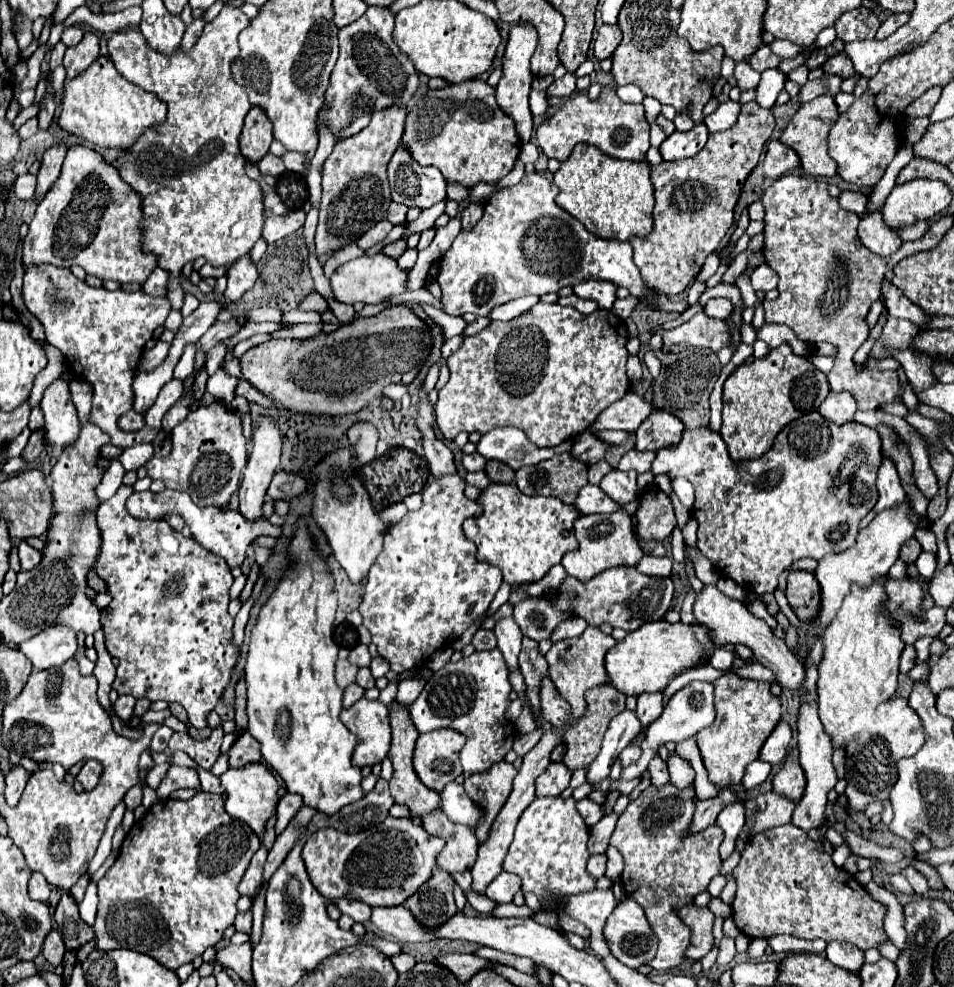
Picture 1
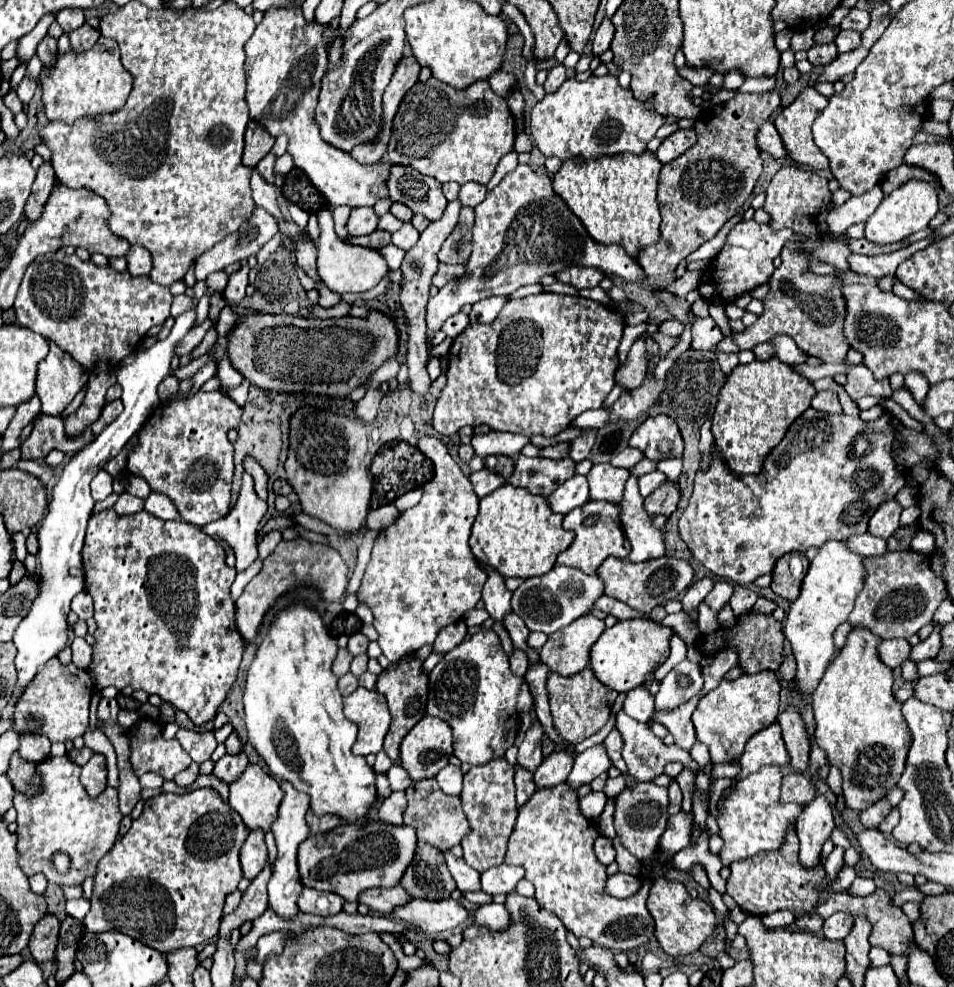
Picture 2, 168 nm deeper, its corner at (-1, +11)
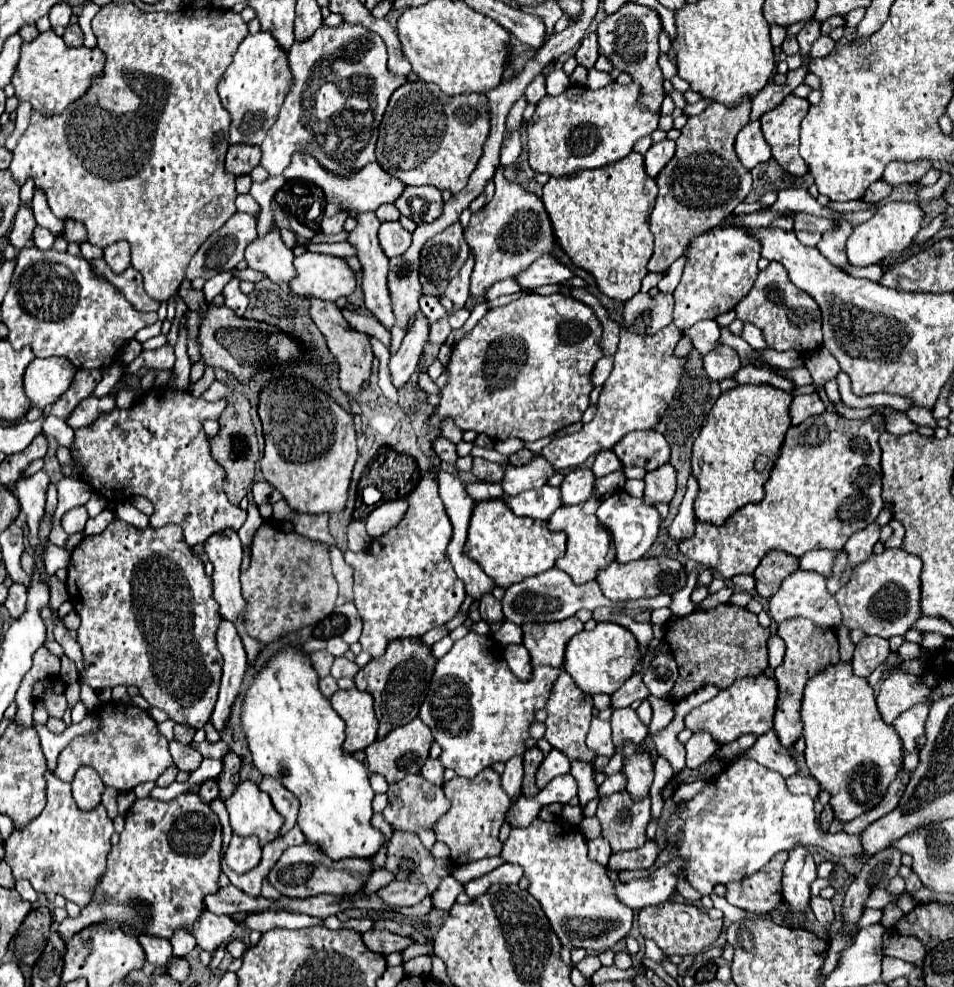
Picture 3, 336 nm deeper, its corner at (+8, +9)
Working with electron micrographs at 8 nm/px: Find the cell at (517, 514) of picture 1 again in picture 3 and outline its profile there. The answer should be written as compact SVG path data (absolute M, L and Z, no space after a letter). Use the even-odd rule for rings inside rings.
M483 500L473 510L465 554L475 560L499 588L509 588L529 576L553 568L563 552L565 532L551 532L545 520L519 518L501 500Z

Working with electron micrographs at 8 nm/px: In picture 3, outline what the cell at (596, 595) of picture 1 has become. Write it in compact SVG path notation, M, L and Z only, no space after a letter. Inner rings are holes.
M665 556L641 558L627 564L615 560L597 576L601 590L609 600L635 600L635 598L653 598L657 594L675 594L685 586L685 580L687 580L685 568L677 560Z

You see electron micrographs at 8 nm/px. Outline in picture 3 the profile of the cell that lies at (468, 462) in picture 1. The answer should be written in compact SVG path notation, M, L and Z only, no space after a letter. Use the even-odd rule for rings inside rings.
M439 436L439 438L433 442L433 450L435 450L435 454L437 454L443 462L449 462L449 464L455 464L455 462L457 462L455 444L453 444L453 442L449 442L447 438Z

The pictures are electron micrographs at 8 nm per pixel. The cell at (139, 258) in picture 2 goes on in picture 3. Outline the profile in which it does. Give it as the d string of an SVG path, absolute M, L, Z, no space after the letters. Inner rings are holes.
M119 240L107 248L103 248L103 258L109 264L109 268L113 272L123 272L131 266L131 258L129 258L129 244Z

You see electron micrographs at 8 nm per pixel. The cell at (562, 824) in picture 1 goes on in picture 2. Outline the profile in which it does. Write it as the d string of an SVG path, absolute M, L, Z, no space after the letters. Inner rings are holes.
M558 784L552 788L538 788L530 800L518 810L518 820L514 826L514 832L508 840L506 850L506 864L516 864L526 870L526 880L530 880L536 888L536 902L552 914L556 914L562 924L572 930L578 938L588 936L594 944L610 948L614 952L628 952L636 950L644 944L648 944L654 938L654 922L646 908L646 898L650 890L650 882L644 880L642 888L632 898L612 898L602 892L604 880L608 877L606 866L600 864L594 856L594 840L598 836L598 828L594 822L586 820L578 808L578 792L572 790L572 786Z

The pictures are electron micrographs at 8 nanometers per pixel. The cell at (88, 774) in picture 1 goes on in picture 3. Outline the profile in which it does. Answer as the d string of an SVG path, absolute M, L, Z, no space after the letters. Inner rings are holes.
M81 766L73 780L73 798L81 810L91 810L101 804L103 782L91 766Z

